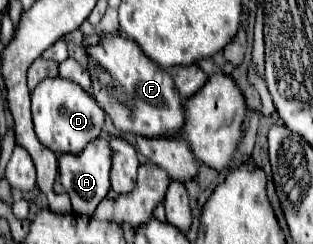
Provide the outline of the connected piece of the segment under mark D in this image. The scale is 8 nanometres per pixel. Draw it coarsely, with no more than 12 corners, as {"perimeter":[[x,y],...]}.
{"perimeter":[[46,78],[32,92],[38,140],[78,154],[104,112],[76,82]]}

